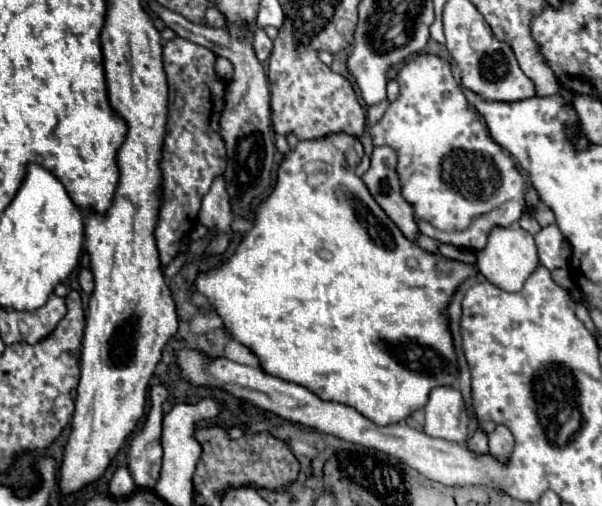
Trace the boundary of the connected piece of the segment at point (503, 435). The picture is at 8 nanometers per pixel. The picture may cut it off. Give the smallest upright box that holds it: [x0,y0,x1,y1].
[489,425,513,463]

